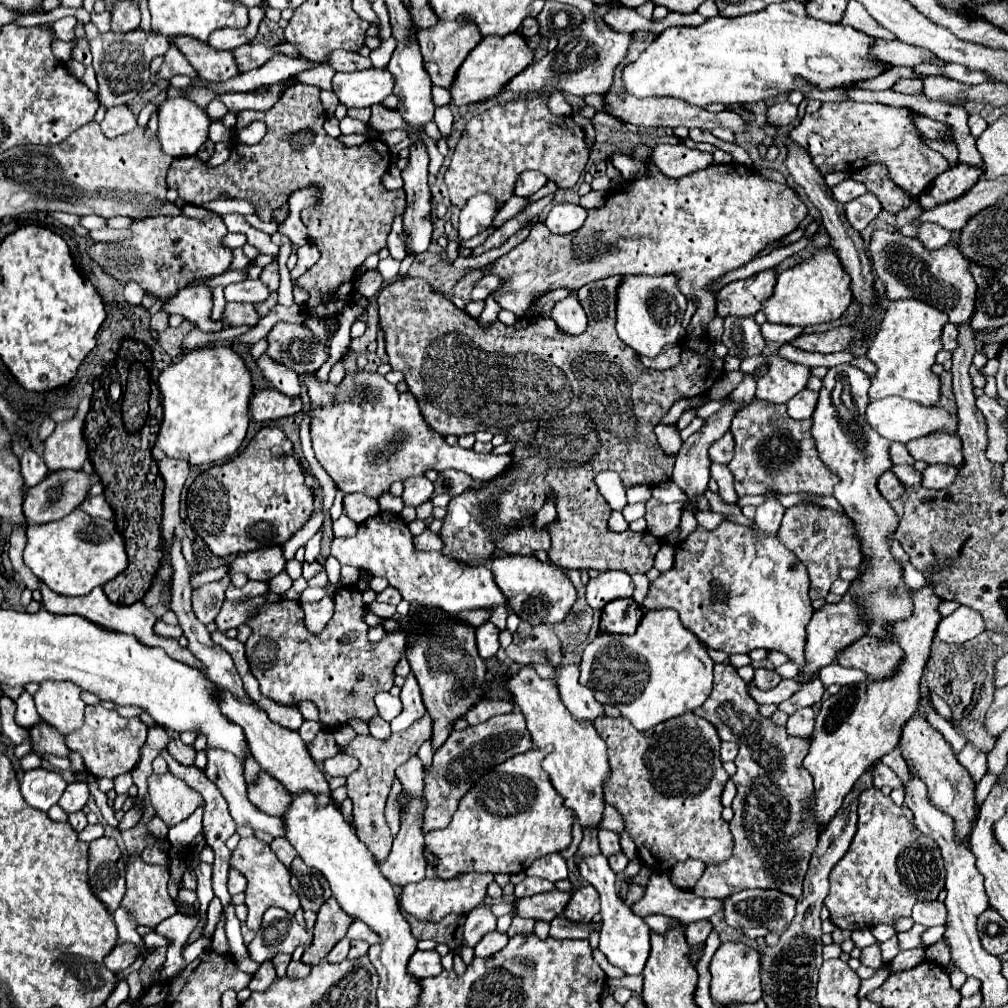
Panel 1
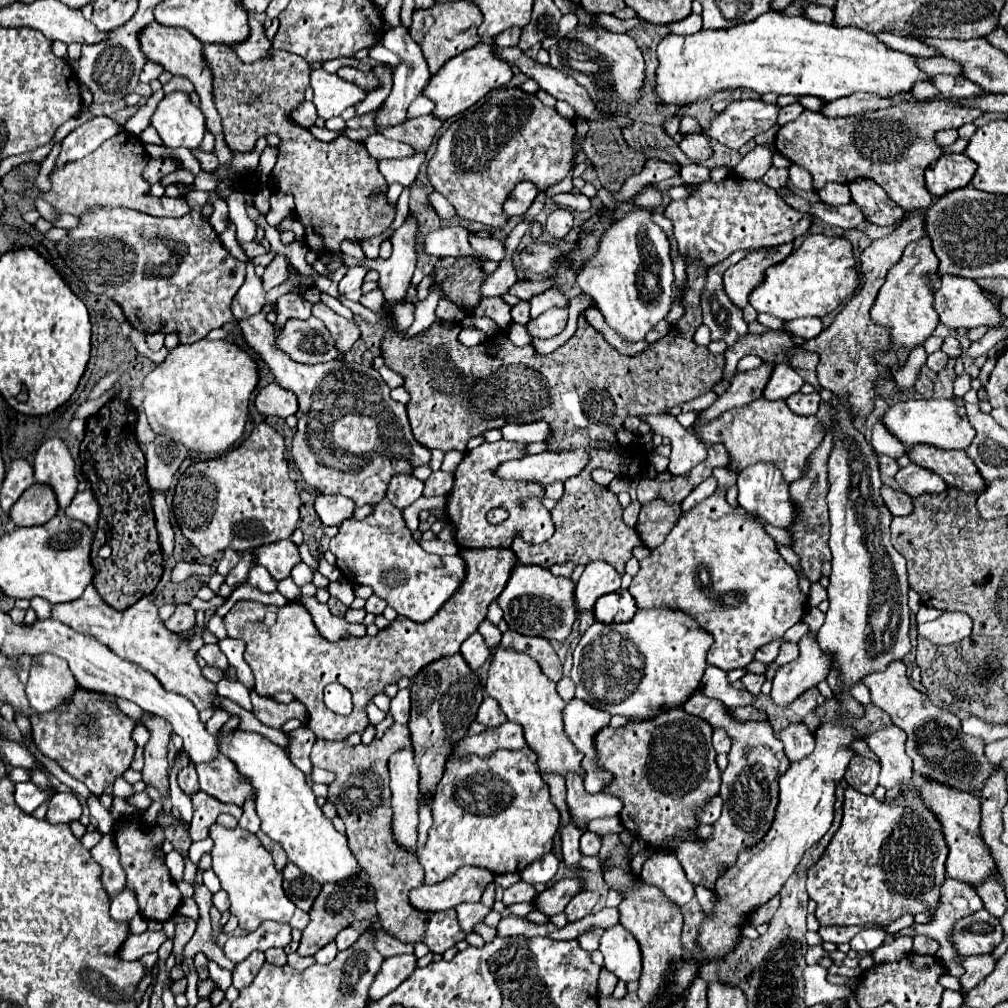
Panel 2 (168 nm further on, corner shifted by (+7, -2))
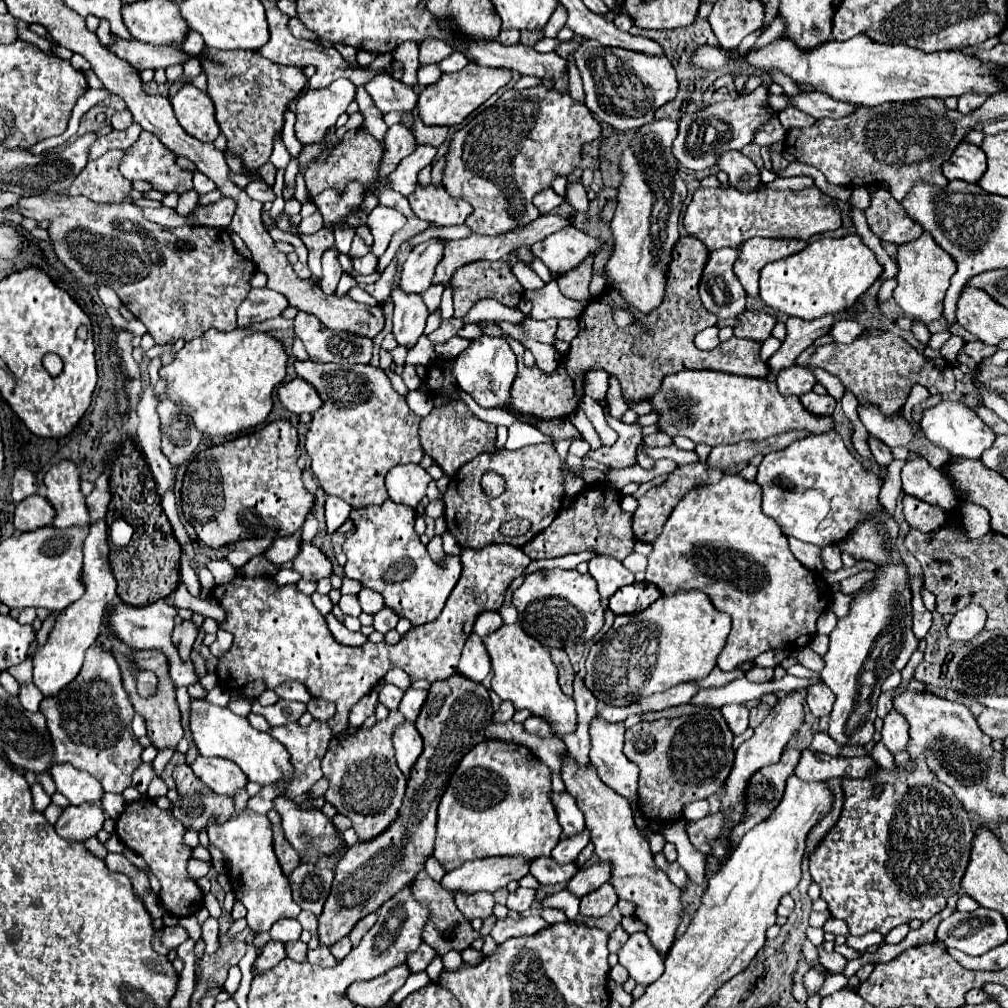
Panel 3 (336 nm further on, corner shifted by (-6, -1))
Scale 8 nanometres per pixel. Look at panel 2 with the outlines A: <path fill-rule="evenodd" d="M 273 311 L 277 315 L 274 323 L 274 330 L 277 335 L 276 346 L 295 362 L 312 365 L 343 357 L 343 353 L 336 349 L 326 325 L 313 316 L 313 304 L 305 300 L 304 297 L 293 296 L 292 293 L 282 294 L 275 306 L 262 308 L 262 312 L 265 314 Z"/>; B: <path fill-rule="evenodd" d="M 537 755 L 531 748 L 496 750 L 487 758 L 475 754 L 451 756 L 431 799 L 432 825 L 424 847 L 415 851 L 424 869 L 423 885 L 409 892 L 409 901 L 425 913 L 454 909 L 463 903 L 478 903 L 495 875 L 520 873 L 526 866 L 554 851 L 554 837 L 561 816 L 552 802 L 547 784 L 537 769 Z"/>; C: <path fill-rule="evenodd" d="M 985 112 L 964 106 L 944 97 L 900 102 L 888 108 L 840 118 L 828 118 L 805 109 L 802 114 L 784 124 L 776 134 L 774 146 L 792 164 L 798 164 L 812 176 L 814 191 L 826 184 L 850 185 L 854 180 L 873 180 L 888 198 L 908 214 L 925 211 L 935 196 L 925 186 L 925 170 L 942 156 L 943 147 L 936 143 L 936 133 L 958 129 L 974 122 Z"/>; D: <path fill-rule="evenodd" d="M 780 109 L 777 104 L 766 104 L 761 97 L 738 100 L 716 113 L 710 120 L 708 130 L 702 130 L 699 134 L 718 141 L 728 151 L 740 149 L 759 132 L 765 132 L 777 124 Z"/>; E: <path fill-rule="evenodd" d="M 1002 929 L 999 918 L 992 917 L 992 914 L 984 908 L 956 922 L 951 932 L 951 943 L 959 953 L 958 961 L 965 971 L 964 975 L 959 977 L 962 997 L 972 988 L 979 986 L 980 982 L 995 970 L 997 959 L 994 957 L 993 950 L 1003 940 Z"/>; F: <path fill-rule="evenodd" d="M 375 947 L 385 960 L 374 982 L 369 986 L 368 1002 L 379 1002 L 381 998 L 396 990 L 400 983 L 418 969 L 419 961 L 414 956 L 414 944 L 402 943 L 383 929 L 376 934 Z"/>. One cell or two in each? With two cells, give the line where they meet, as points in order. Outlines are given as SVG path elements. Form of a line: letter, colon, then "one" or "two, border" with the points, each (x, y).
A: two, border (312, 315), (306, 319), (292, 317), (283, 326), (278, 335)
B: two, border (495, 874), (487, 868), (462, 865), (436, 883), (424, 883)
C: one
D: one
E: two, border (992, 953), (975, 954), (959, 956)
F: two, border (412, 954), (402, 953), (385, 958)

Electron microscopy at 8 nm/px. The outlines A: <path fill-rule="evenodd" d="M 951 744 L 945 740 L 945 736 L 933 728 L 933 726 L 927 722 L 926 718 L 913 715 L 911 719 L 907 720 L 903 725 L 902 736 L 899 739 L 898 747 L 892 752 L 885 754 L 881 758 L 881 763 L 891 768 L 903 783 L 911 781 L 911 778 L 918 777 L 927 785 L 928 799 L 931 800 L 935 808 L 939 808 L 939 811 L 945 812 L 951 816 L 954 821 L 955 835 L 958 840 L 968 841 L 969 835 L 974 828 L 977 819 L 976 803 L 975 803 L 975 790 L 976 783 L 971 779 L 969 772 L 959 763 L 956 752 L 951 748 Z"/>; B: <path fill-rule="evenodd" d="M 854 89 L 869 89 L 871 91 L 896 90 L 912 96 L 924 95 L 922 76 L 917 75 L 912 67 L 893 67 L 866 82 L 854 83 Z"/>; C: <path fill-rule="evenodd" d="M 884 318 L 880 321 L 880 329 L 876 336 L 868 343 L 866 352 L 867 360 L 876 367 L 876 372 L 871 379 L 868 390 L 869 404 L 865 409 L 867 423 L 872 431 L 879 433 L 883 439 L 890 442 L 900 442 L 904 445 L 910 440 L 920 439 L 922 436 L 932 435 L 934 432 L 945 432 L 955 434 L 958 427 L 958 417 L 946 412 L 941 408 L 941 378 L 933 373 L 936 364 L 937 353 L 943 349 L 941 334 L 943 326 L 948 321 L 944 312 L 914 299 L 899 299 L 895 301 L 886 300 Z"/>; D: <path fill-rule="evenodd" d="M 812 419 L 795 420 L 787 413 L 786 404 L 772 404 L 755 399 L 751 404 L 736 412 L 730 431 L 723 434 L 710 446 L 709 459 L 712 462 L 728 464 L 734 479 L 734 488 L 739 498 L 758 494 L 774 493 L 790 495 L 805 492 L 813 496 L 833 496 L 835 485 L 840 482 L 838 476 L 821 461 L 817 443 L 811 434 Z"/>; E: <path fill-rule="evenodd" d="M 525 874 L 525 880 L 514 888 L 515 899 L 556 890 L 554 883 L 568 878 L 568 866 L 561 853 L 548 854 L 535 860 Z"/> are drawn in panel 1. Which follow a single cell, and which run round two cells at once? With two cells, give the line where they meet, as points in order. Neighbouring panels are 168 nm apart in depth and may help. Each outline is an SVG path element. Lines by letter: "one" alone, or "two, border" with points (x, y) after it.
A: two, border (898, 747), (905, 762), (912, 776)
B: two, border (921, 78), (901, 77), (892, 88)
C: two, border (870, 401), (891, 395), (899, 395), (923, 405), (939, 405)
D: two, border (731, 431), (733, 455), (728, 463)
E: two, border (527, 876), (542, 877), (553, 883)

